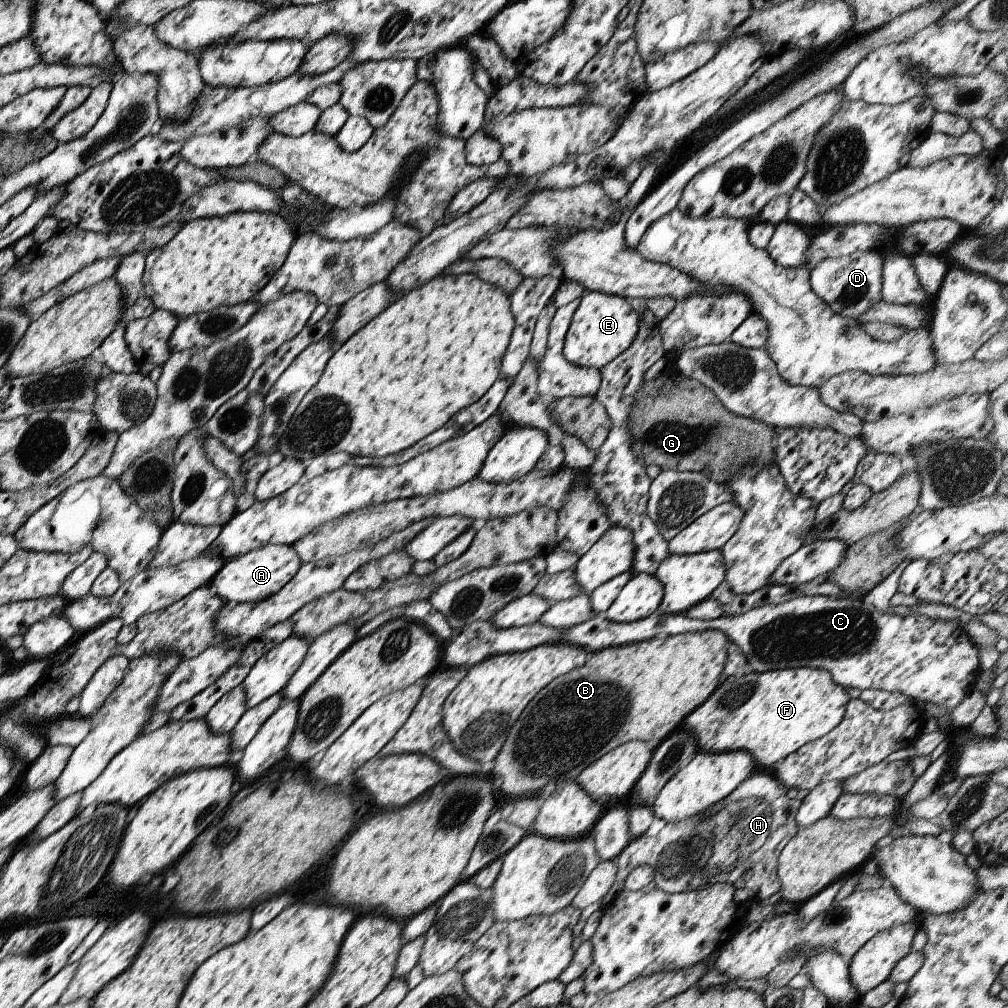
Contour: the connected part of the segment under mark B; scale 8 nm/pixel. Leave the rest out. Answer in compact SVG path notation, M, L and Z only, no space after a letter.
M708 629L658 636L595 652L584 666L550 682L548 696L538 696L538 700L526 706L488 773L493 778L502 778L501 789L508 796L524 796L542 790L550 780L557 784L561 778L574 781L589 764L625 742L636 739L652 745L661 742L716 690L727 659L728 641L722 631Z

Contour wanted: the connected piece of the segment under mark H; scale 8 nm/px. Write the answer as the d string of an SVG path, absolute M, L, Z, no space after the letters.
M754 774L744 779L725 799L712 805L707 811L692 815L676 823L669 823L656 837L650 838L646 833L630 840L623 851L616 857L617 875L609 893L598 901L600 909L608 908L614 899L624 890L625 878L636 867L651 864L655 869L654 882L665 893L683 893L699 891L714 884L730 883L735 888L748 888L753 899L758 902L770 898L781 890L777 875L778 857L788 841L800 830L796 822L801 801L811 790L799 790L795 798L788 798L789 788L783 785L776 776Z

